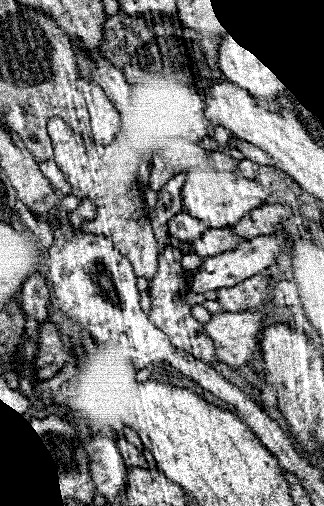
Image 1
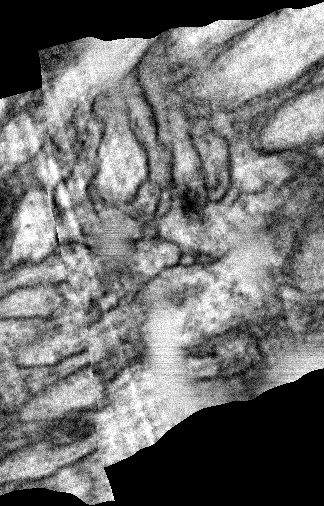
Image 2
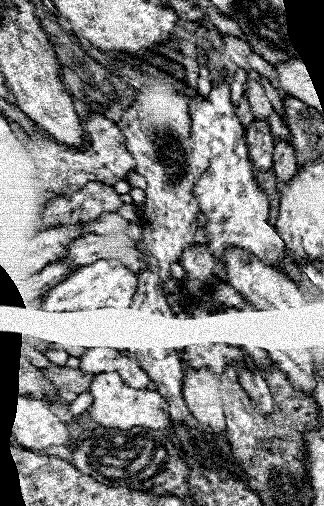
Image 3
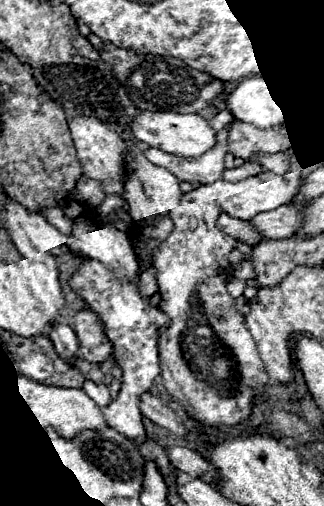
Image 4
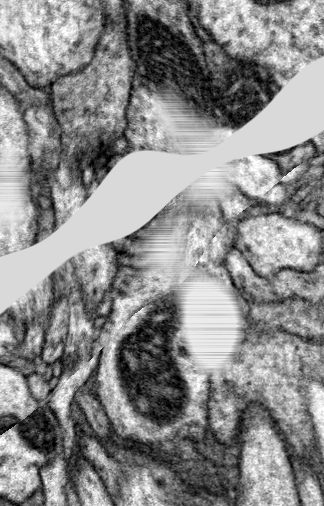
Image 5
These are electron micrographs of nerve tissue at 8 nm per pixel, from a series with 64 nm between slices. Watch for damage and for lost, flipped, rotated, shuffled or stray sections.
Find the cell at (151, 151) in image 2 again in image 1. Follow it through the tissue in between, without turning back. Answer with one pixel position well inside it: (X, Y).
(216, 241)

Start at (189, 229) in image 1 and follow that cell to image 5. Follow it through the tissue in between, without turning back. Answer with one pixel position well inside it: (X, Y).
(248, 283)

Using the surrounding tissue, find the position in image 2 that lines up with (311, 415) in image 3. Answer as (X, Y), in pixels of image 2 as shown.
(22, 406)

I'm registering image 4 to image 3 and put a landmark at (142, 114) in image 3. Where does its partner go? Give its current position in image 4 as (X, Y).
(234, 381)

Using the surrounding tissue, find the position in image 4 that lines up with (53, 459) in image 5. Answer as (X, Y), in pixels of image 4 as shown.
(150, 485)

